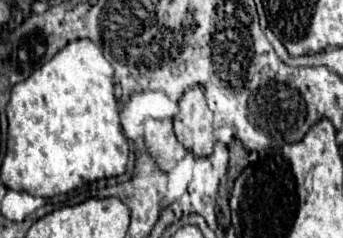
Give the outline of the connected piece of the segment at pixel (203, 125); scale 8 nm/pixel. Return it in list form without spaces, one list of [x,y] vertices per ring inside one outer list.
[[[202,86],[190,88],[178,108],[180,112],[174,118],[174,134],[178,142],[196,158],[210,156],[214,146],[214,128],[212,112],[206,106]]]

